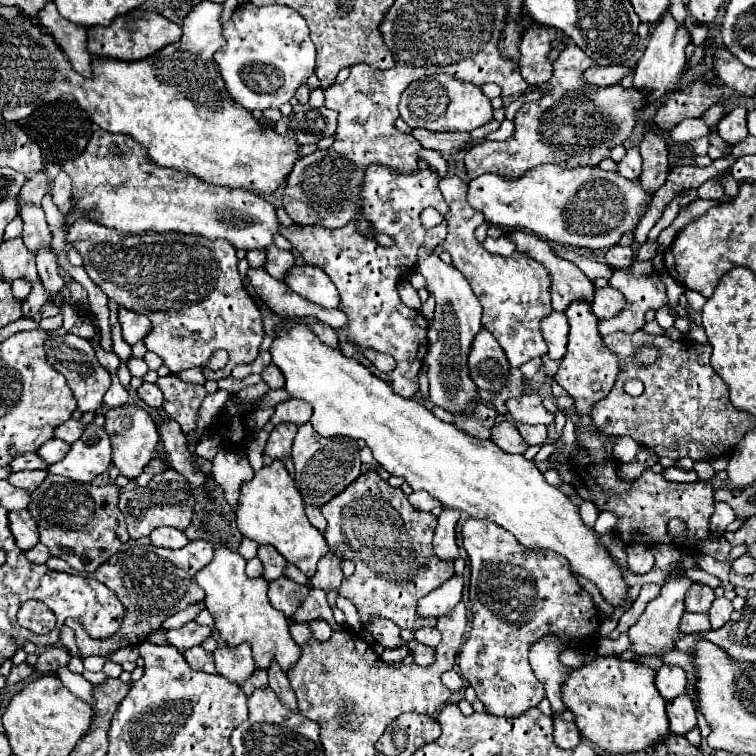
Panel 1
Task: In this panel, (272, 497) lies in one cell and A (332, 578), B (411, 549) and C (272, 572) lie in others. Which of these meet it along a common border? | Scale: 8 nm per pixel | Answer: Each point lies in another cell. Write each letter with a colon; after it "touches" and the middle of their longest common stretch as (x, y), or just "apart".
A: touches (317, 564)
B: touches (325, 540)
C: touches (275, 549)

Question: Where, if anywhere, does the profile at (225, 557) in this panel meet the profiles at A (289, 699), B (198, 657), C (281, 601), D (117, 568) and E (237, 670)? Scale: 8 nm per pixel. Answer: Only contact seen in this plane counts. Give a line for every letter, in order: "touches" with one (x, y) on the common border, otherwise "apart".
A: touches (277, 666)
B: apart
C: touches (271, 603)
D: touches (199, 571)
E: touches (249, 648)

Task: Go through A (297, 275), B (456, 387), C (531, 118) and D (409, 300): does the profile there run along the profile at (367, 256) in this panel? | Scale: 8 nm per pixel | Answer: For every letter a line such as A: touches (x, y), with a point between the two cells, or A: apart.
A: touches (329, 278)
B: touches (418, 256)
C: apart
D: touches (401, 299)

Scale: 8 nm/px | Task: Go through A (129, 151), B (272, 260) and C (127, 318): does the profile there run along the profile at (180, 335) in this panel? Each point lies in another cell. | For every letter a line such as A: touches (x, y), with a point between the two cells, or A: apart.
A: touches (152, 231)
B: apart
C: touches (141, 314)

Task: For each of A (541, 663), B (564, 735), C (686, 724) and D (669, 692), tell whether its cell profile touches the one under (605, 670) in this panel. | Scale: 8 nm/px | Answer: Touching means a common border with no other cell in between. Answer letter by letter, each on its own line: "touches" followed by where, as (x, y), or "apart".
A: touches (561, 690)
B: touches (578, 728)
C: touches (667, 717)
D: touches (657, 689)

